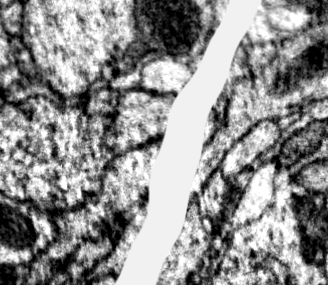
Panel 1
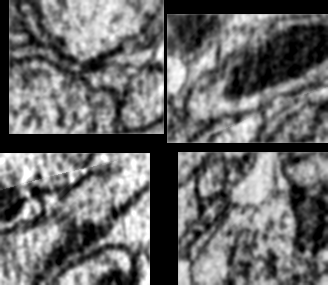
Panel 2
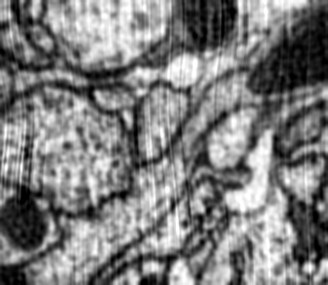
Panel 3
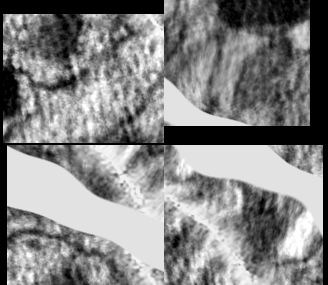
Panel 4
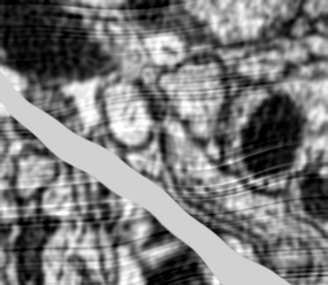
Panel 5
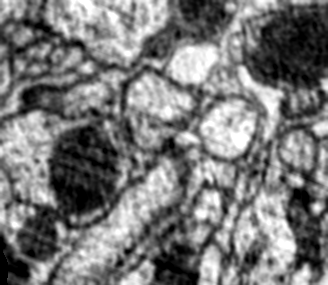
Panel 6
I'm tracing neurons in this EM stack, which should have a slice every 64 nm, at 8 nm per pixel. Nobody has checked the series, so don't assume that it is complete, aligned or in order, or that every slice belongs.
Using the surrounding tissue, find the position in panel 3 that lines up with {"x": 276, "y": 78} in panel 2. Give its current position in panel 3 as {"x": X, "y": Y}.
{"x": 307, "y": 72}

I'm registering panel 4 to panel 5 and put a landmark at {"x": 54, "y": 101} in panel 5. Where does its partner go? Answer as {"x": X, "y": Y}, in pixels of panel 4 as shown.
{"x": 260, "y": 49}

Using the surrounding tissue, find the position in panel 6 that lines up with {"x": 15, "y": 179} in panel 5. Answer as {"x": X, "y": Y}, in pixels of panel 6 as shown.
{"x": 320, "y": 162}

